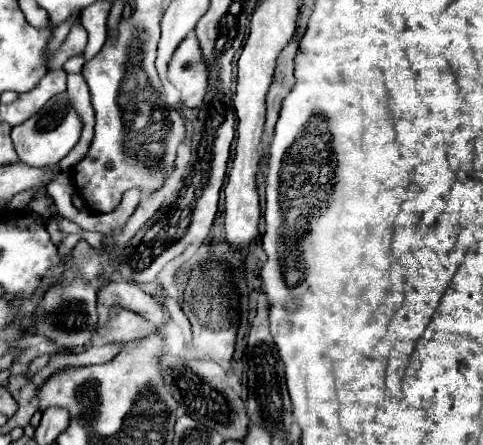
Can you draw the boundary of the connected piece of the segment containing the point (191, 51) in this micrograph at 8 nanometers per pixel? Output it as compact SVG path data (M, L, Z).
M186 37L176 49L168 81L180 91L186 107L200 107L208 87L208 65L202 61L202 49L196 37Z

